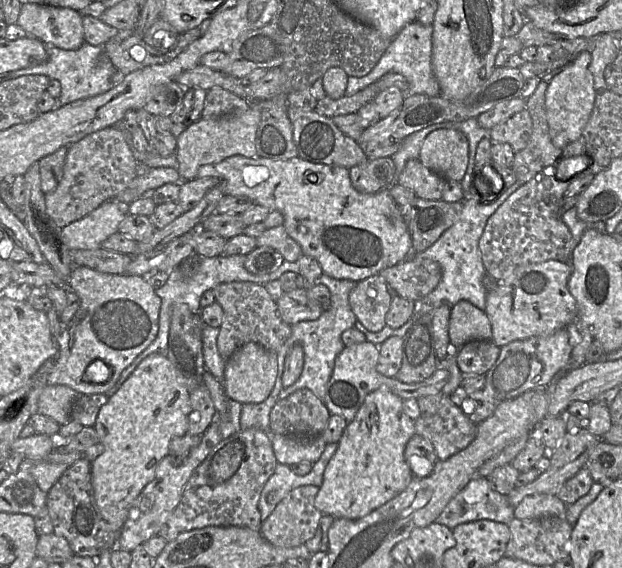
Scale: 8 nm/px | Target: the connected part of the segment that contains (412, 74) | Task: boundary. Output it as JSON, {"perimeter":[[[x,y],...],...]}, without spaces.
{"perimeter":[[[417,21],[408,23],[391,44],[386,48],[373,69],[363,77],[348,77],[345,96],[352,96],[368,85],[375,83],[386,73],[403,75],[408,81],[405,95],[424,94],[437,96],[441,94],[440,86],[432,68],[432,33],[433,24],[423,25]]]}

